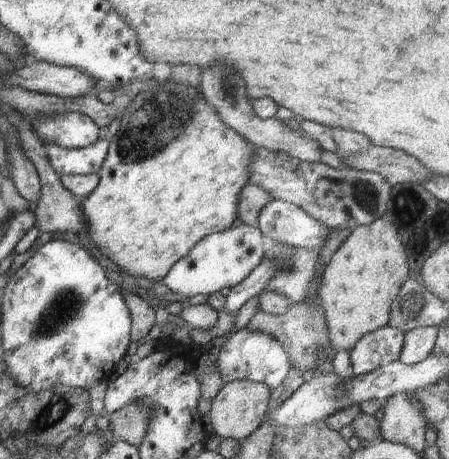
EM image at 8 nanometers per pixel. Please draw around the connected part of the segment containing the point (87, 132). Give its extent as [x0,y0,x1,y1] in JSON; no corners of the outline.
[31,112,99,149]

